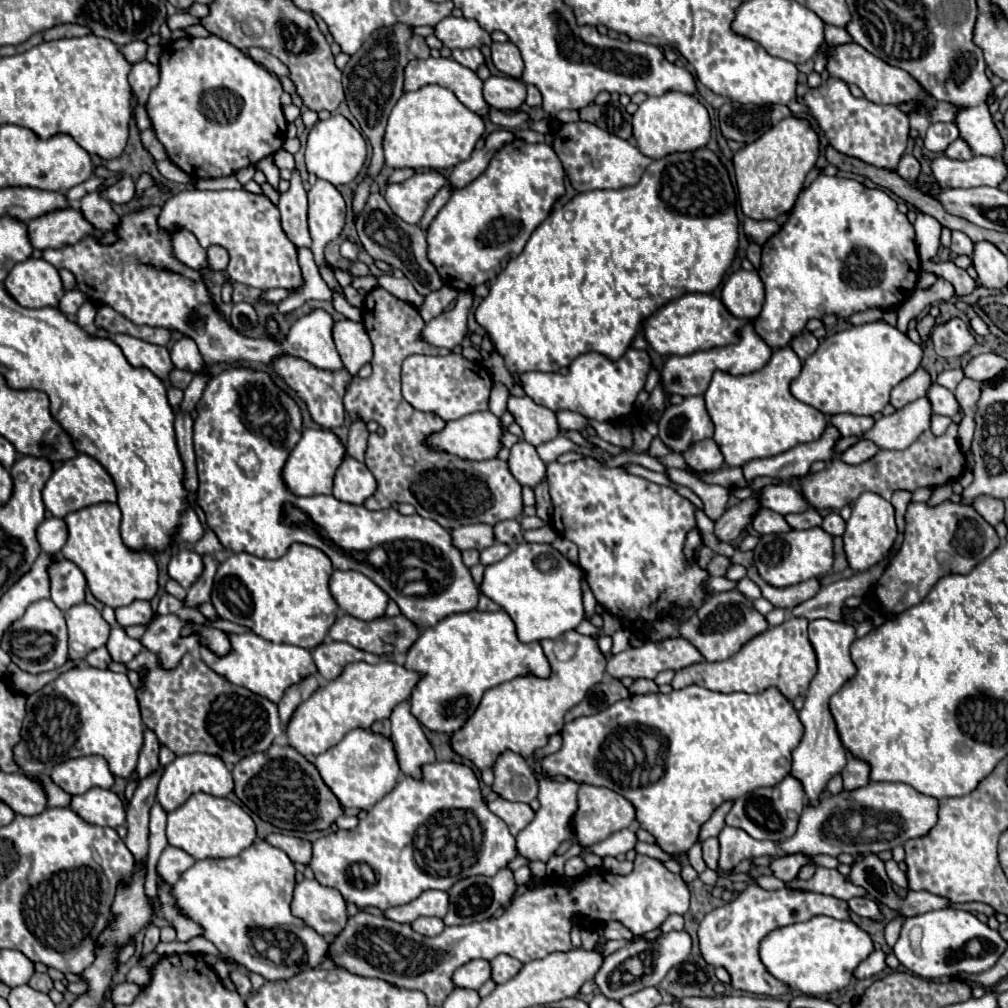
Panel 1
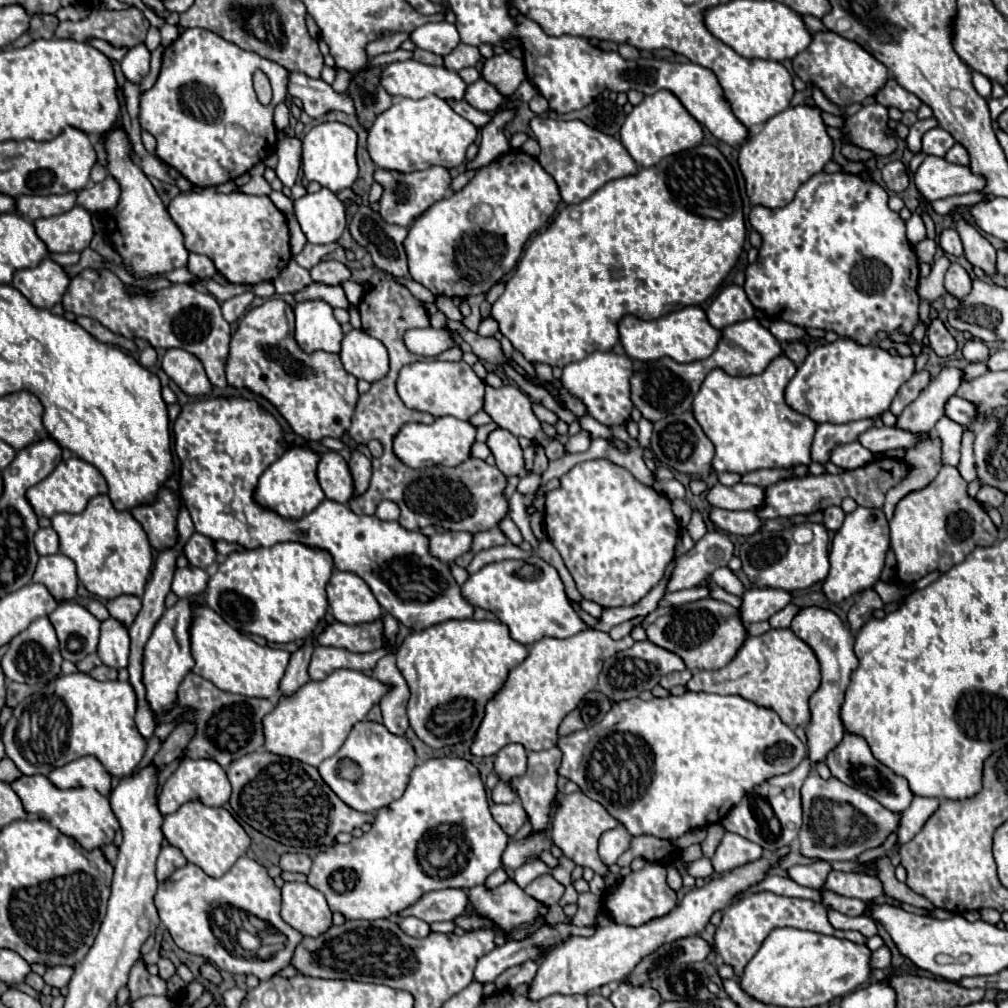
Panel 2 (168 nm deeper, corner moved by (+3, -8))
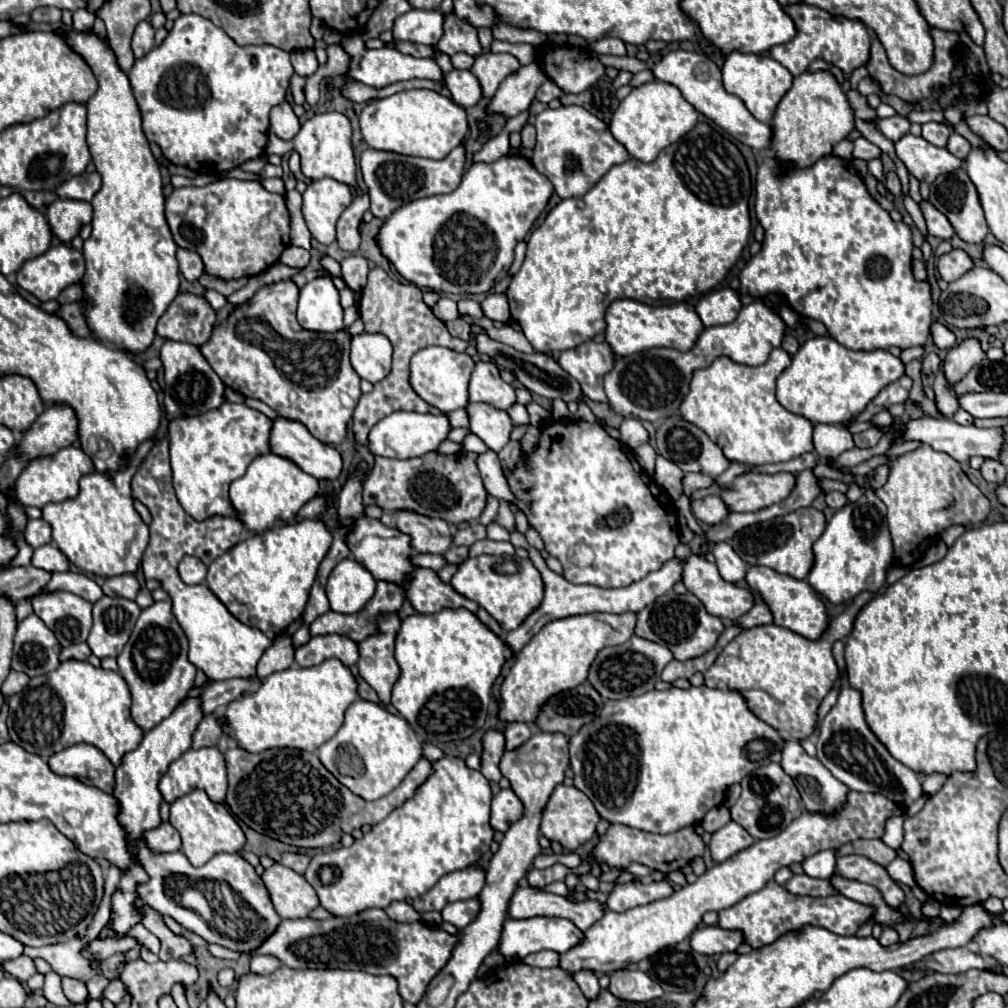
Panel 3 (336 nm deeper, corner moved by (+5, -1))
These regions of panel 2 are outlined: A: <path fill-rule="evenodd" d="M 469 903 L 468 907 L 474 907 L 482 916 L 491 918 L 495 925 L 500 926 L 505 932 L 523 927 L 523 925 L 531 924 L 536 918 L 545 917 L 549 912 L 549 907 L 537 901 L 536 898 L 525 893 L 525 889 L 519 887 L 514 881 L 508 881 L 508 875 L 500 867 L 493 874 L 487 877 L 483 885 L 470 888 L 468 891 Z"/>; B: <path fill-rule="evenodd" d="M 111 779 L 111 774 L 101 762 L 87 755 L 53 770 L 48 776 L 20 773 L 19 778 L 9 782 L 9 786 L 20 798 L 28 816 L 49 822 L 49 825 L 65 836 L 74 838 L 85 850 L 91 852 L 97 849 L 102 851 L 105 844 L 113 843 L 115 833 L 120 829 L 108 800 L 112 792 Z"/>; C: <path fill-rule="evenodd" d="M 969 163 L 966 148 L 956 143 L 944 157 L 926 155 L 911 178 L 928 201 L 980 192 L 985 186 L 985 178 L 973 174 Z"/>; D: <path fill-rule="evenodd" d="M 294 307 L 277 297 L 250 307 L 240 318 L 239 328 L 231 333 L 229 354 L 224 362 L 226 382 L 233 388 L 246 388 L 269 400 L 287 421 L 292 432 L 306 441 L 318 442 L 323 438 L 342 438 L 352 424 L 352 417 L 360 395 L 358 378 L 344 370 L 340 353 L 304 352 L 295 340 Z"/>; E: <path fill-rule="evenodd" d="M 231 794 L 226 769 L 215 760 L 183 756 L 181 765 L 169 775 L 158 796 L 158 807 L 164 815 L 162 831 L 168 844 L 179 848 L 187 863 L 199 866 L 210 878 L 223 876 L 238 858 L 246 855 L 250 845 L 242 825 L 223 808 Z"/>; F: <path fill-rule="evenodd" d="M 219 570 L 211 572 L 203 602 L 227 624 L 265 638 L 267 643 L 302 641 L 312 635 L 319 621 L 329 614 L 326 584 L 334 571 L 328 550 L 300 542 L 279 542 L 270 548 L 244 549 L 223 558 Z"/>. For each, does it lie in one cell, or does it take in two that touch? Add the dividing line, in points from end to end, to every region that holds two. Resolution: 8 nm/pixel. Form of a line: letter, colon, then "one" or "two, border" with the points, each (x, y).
A: two, border (507, 881), (505, 880), (492, 889), (487, 889), (481, 885)
B: two, border (48, 776), (48, 779), (58, 787), (90, 786), (107, 797)
C: two, border (944, 156), (948, 161), (967, 166)
D: one
E: two, border (222, 807), (206, 805), (194, 799), (186, 801), (174, 811), (164, 815)
F: one

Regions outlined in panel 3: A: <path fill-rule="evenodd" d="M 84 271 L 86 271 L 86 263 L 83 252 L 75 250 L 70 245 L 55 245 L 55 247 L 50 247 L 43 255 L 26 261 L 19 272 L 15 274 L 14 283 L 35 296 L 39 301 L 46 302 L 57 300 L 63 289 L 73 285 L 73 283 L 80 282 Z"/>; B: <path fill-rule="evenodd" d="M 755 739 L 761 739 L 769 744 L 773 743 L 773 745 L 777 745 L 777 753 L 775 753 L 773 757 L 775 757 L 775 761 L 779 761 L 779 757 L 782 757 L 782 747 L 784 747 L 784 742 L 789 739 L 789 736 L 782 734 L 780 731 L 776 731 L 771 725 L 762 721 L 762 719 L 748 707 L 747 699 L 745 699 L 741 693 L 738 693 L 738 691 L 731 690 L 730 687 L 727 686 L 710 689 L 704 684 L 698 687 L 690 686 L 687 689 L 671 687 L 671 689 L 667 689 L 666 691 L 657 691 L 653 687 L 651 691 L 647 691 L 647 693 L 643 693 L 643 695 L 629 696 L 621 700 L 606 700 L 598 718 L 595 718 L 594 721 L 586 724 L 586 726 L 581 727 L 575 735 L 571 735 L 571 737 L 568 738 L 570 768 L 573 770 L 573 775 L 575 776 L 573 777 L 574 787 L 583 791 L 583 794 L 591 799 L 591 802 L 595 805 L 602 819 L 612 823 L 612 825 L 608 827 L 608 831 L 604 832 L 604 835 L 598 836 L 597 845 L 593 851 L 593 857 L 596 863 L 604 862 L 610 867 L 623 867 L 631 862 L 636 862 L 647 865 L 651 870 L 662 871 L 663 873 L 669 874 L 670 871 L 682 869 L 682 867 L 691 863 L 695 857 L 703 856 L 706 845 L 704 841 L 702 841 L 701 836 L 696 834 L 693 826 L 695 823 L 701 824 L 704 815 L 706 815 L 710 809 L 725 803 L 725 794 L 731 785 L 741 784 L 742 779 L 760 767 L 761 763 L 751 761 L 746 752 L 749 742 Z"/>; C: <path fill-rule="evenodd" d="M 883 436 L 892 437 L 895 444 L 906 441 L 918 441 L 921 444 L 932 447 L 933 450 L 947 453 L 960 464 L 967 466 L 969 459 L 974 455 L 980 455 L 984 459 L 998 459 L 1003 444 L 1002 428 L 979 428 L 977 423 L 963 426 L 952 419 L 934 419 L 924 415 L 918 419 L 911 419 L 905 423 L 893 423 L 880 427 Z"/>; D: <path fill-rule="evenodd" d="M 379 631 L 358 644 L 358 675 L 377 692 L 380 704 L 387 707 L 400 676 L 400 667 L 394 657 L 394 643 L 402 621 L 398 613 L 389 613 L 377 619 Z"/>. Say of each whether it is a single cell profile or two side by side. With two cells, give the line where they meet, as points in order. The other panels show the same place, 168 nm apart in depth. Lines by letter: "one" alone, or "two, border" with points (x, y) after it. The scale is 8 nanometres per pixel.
A: one
B: two, border (612, 823), (618, 822), (640, 830), (660, 833), (672, 832), (682, 826), (692, 826)
C: one
D: one

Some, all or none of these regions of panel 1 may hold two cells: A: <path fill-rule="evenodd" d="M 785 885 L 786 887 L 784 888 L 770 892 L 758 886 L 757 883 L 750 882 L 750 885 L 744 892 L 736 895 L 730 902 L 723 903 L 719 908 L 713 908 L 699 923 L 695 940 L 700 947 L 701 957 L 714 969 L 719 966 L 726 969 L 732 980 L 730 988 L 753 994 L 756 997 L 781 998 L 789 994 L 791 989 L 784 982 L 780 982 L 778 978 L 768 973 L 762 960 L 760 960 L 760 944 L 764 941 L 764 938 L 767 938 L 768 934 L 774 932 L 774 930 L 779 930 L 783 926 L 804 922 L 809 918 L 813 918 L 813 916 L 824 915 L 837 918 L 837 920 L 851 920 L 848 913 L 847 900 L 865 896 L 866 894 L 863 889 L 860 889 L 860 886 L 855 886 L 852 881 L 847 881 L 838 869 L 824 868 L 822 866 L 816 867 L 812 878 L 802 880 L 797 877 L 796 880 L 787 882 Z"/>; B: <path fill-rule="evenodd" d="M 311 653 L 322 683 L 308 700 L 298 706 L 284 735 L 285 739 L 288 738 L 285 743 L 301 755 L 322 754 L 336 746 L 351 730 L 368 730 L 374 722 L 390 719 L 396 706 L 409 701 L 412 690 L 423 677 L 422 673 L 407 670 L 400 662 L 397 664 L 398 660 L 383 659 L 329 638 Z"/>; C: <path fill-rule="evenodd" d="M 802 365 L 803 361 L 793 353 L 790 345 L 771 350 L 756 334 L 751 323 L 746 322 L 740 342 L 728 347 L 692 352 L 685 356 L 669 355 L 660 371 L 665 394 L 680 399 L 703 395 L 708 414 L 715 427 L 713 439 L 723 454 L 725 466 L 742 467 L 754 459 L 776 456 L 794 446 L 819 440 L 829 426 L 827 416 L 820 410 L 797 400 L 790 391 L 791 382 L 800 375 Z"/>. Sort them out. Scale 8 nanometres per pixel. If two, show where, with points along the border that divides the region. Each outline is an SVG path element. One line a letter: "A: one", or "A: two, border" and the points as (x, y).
A: two, border (786, 887), (816, 891), (846, 901)
B: two, border (382, 658), (376, 663), (363, 660), (352, 661), (336, 677), (322, 682)
C: two, border (773, 350), (767, 362), (756, 371), (733, 375), (718, 369), (711, 376), (704, 394)

